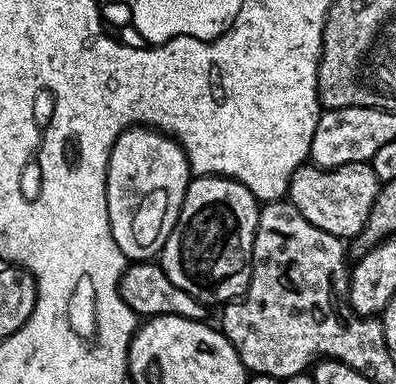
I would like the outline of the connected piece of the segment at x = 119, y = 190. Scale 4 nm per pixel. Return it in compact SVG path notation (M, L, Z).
M146 126L129 127L119 135L107 163L107 209L113 242L117 242L128 261L151 262L162 253L169 234L173 234L173 226L179 217L185 190L192 176L187 156L175 137Z

